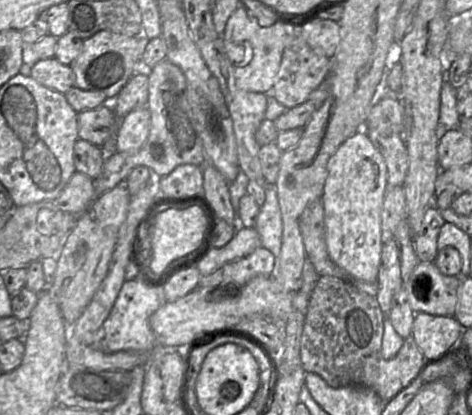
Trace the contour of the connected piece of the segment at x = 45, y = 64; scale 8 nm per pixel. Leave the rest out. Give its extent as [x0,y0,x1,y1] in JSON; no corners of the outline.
[30,57,75,94]

